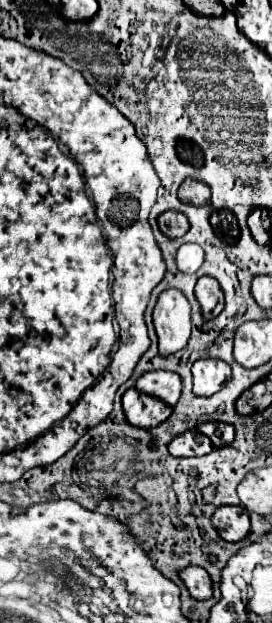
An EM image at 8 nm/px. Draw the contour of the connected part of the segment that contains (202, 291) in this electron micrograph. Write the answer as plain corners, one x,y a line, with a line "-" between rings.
202,276
196,282
196,298
202,306
204,320
216,318
224,310
224,292
212,276

